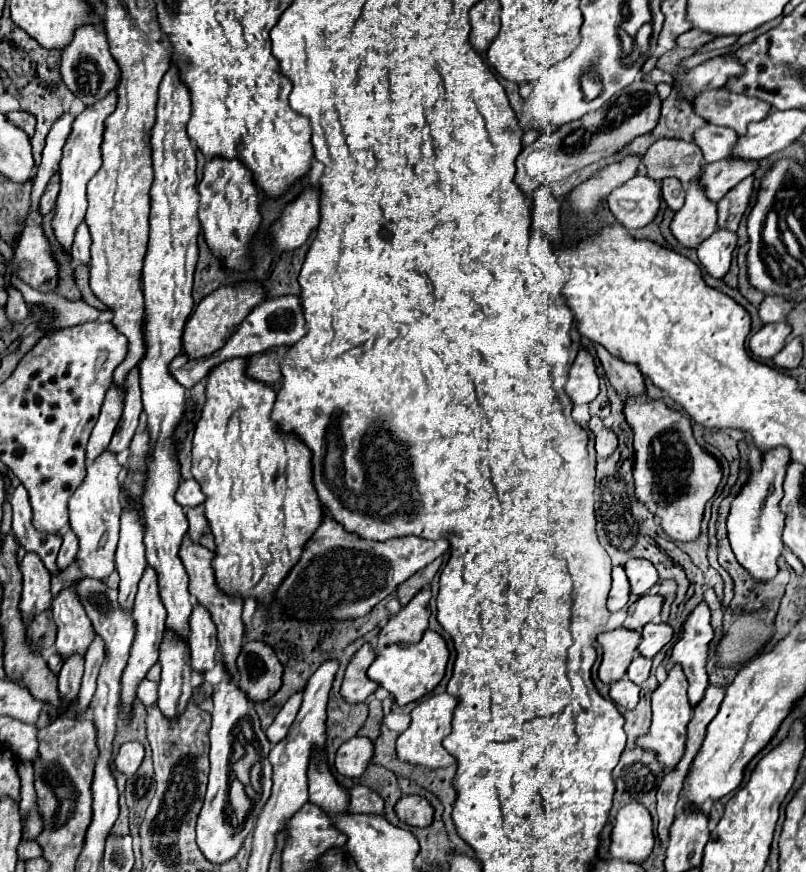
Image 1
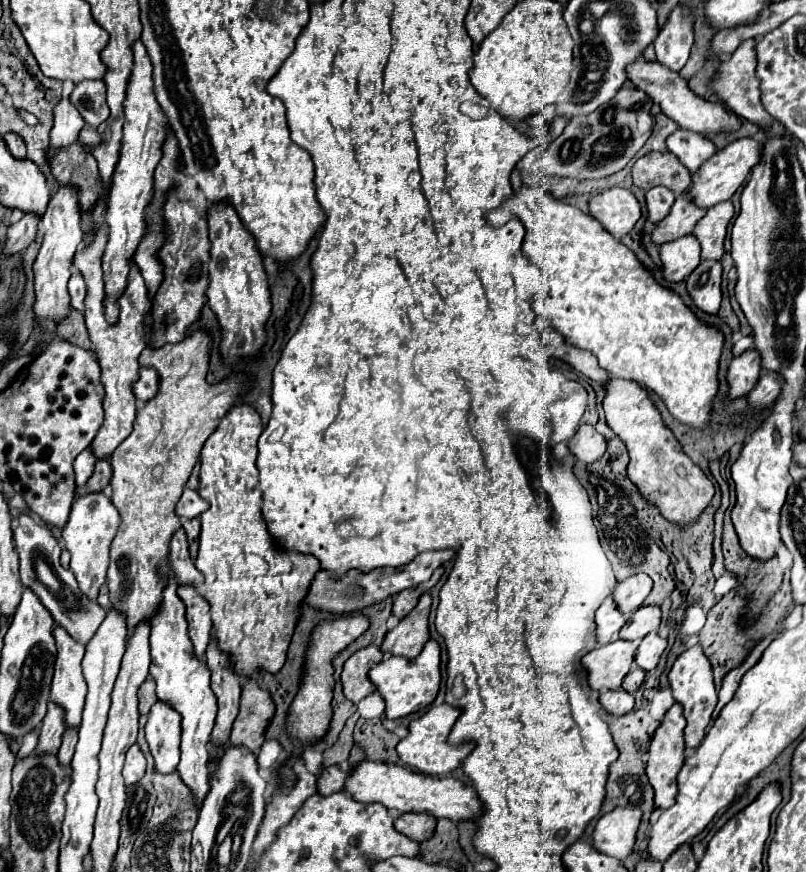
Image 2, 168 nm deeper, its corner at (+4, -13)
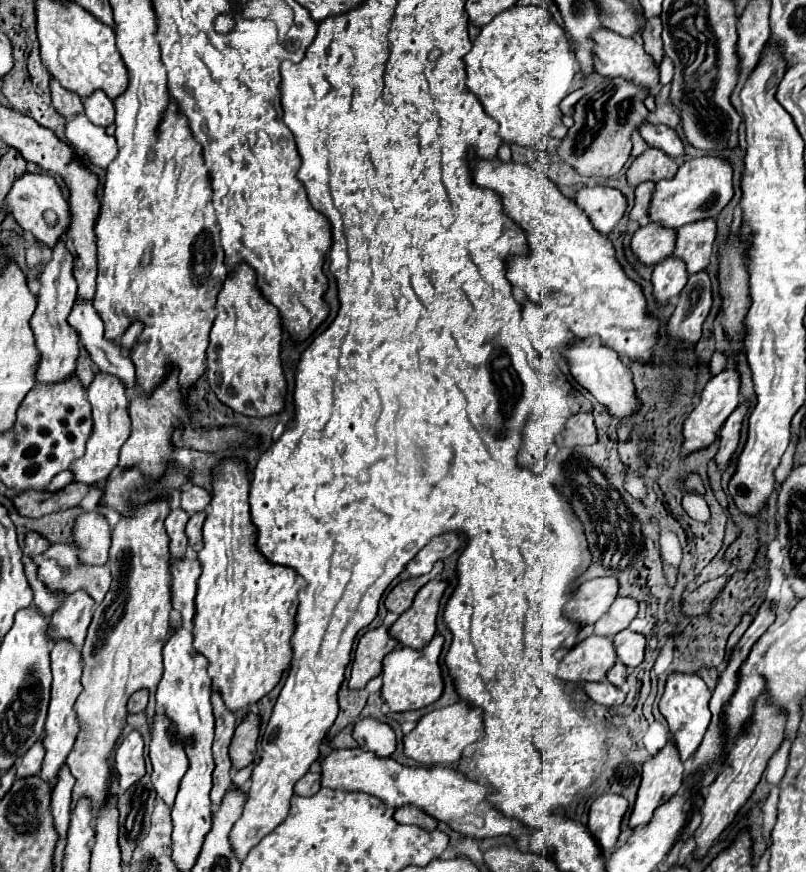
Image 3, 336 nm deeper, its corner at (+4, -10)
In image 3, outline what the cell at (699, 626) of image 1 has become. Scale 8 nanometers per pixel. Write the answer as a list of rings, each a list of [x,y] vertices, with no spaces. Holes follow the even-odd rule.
[[[671,673],[669,675],[663,699],[659,701],[659,709],[669,723],[671,737],[675,739],[683,761],[687,761],[697,751],[697,747],[701,745],[701,739],[711,723],[709,699],[711,699],[711,691],[697,673]]]

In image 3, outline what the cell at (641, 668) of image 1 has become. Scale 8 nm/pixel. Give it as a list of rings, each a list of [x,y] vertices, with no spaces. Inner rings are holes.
[[[619,661],[619,663],[615,663],[615,667],[609,671],[609,675],[607,675],[607,681],[611,681],[613,685],[617,685],[617,687],[621,687],[621,685],[625,685],[627,683],[627,667]]]

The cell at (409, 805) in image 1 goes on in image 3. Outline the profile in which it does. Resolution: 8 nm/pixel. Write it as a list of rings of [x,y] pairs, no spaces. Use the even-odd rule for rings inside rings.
[[[399,807],[395,811],[395,821],[403,823],[403,825],[417,825],[425,831],[437,829],[437,821],[431,815],[425,815],[425,811],[421,811],[417,807]]]

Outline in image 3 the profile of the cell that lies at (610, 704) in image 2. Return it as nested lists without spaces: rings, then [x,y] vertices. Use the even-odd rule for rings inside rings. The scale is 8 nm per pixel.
[[[601,681],[601,683],[585,683],[585,693],[599,705],[621,705],[625,701],[625,691],[607,683],[607,681]]]

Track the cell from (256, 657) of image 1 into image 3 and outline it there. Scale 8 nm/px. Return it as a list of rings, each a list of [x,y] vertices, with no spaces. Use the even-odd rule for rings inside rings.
[[[249,711],[245,715],[245,719],[237,725],[235,737],[233,737],[231,749],[229,749],[233,767],[241,769],[241,767],[253,763],[255,753],[257,753],[257,741],[259,741],[259,725],[261,725],[261,717],[255,711]]]

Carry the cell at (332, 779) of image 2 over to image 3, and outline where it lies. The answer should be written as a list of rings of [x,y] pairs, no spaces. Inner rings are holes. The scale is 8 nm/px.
[[[309,771],[303,775],[303,779],[297,783],[297,795],[315,795],[321,789],[321,771]]]

